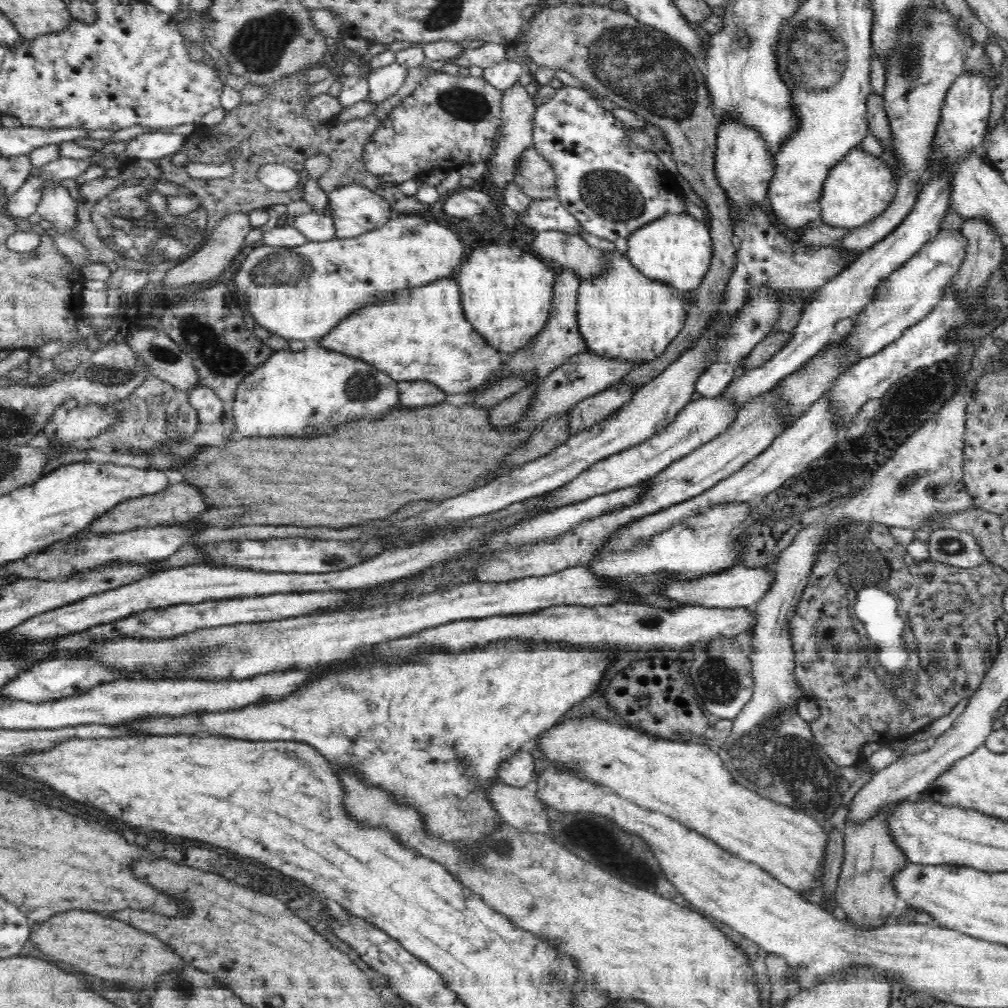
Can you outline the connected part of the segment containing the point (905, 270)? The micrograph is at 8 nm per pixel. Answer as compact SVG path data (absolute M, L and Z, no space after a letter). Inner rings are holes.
M941 230L936 238L928 241L912 258L889 274L876 288L873 300L855 318L848 338L841 340L841 356L847 358L845 372L858 362L874 356L879 350L894 342L906 329L926 317L942 298L944 288L952 281L965 256L965 240L960 231Z

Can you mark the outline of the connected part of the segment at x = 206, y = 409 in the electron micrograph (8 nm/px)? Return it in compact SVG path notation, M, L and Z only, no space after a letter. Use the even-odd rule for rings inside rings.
M204 383L190 387L187 395L188 402L196 410L200 423L218 422L223 417L224 409L228 407L226 402Z

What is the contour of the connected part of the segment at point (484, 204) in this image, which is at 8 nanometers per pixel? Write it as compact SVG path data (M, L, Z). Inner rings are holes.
M455 189L443 204L444 212L456 219L469 219L486 211L491 197L487 190Z

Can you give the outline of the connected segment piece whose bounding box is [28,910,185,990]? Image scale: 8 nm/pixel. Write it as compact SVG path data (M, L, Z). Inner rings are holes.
M84 910L60 912L46 924L36 926L29 940L32 940L28 942L30 948L36 944L40 951L54 960L62 960L90 976L126 982L132 990L148 986L152 988L152 982L156 982L156 974L160 974L160 970L181 967L185 963L172 948L168 948L164 942L158 942L158 938L152 938L150 934L144 934L124 922L116 922L114 918L104 918Z

